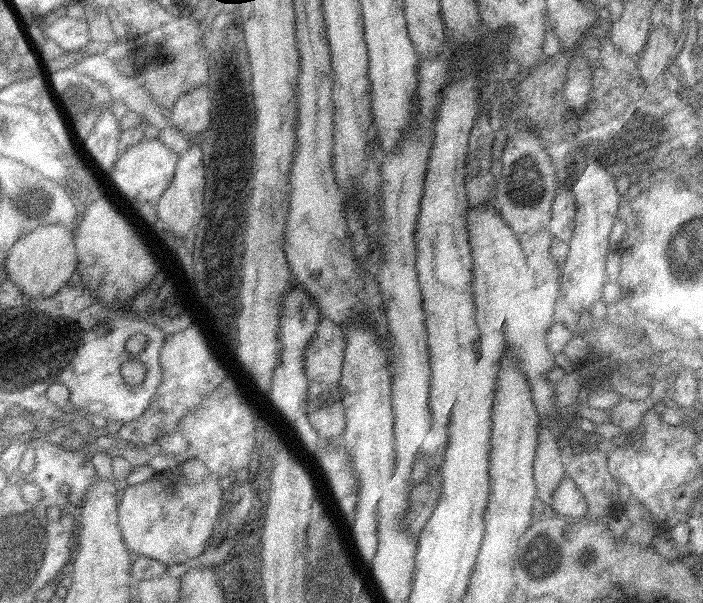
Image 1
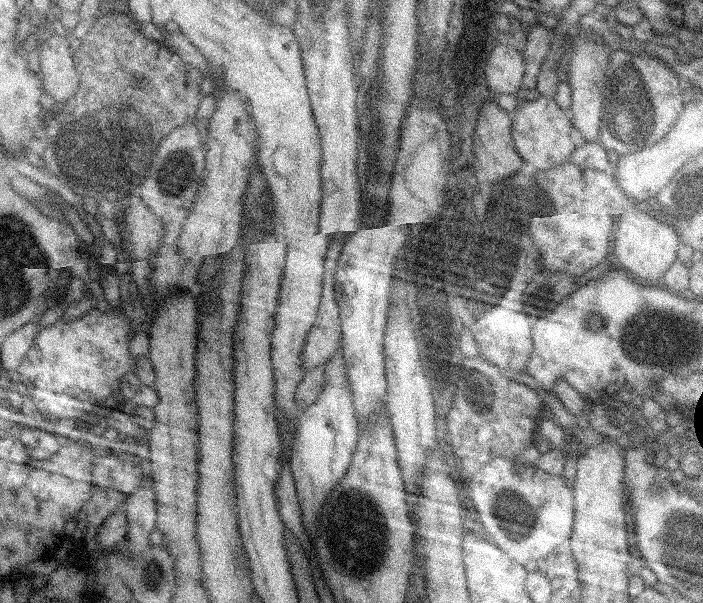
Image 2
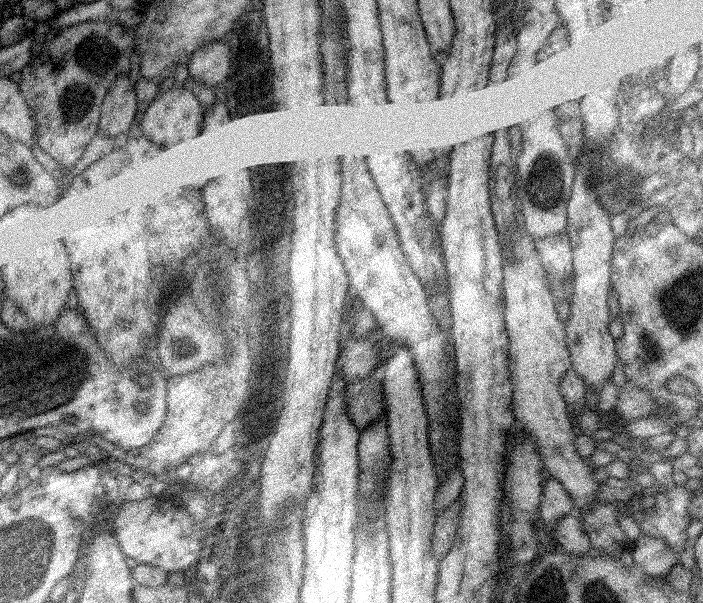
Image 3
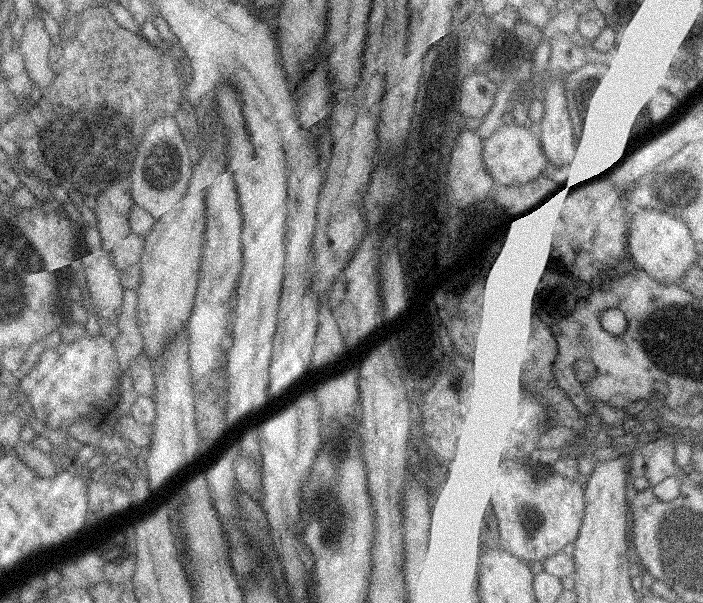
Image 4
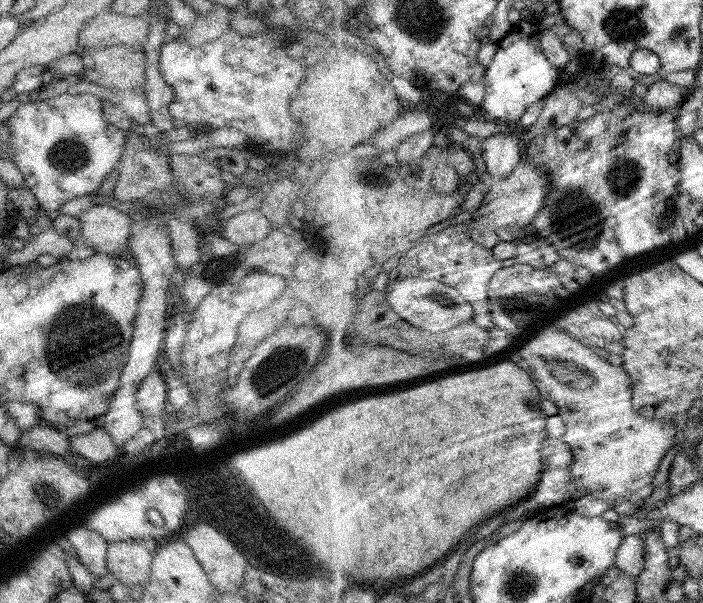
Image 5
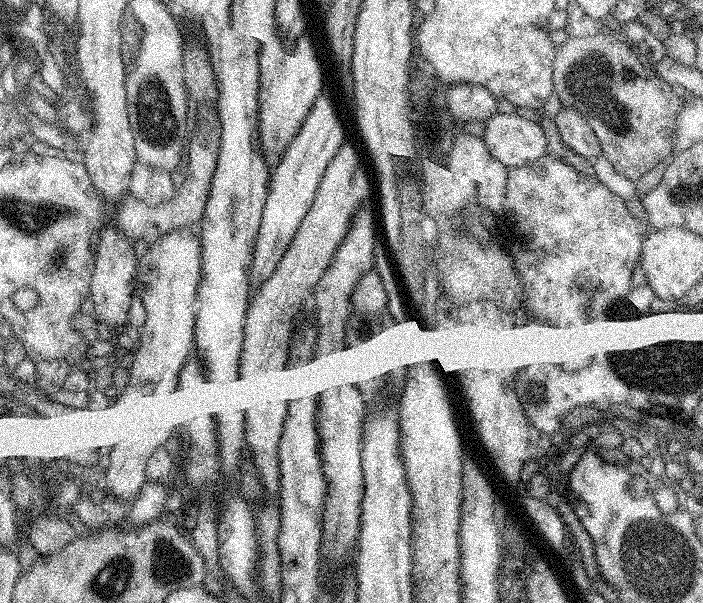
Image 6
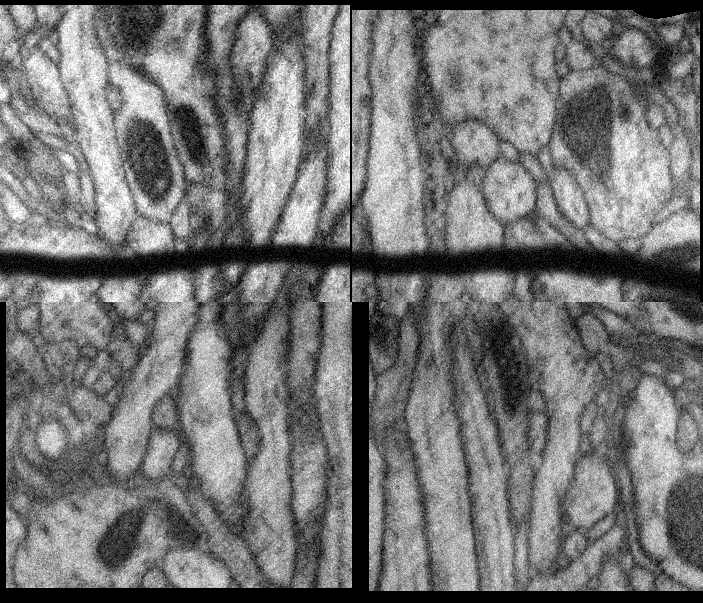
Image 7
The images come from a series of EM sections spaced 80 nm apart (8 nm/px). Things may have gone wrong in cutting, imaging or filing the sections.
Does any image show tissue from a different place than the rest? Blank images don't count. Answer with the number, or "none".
5

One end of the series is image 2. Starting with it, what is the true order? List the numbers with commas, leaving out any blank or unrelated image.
2, 4, 1, 3, 6, 7

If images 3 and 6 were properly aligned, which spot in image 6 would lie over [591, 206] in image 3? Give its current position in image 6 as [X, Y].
[108, 141]

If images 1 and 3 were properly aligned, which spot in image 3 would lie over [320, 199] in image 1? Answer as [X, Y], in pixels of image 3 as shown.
[360, 194]

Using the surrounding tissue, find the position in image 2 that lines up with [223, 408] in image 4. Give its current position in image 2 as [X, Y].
[225, 388]

